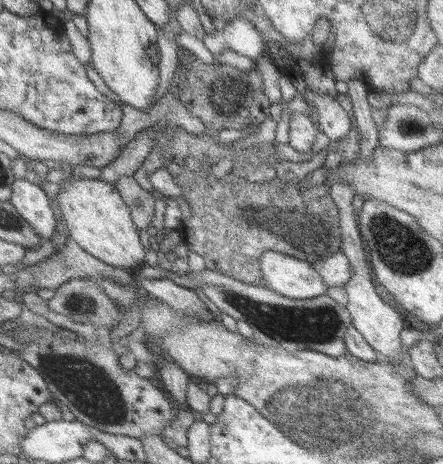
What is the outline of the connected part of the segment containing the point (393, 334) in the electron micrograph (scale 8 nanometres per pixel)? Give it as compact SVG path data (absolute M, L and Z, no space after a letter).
M346 181L330 182L328 195L332 203L338 209L339 230L340 230L340 253L347 259L350 275L348 281L343 285L346 293L345 310L348 312L352 326L359 332L362 338L372 347L376 355L385 362L396 363L402 356L401 342L399 338L400 330L404 328L402 316L394 312L386 302L382 302L380 296L374 291L372 280L370 280L371 269L368 266L367 254L362 248L362 240L357 228L356 214L352 209L352 196L354 189Z

